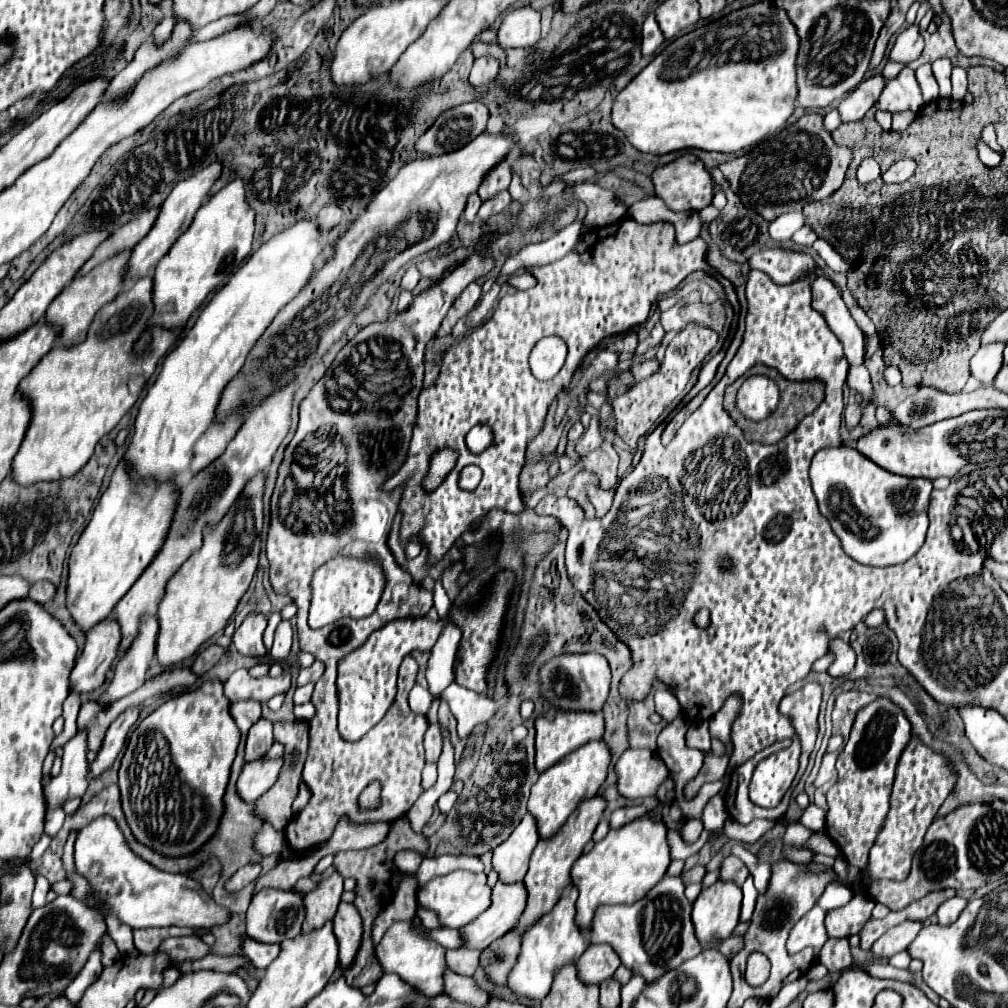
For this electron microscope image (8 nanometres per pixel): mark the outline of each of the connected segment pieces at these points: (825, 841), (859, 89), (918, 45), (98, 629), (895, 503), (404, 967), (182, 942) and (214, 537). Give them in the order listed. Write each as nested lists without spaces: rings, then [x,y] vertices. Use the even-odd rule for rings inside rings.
[[[818,832],[816,836],[812,836],[810,838],[810,842],[806,844],[806,848],[810,848],[810,850],[814,850],[814,852],[818,852],[818,854],[826,854],[826,856],[832,856],[832,858],[836,858],[838,856],[838,846],[832,842],[832,838],[828,838],[828,834],[826,832]]]
[[[874,74],[868,80],[860,82],[848,96],[838,104],[838,112],[842,122],[856,122],[864,118],[864,114],[878,102],[878,96],[884,88],[886,80],[882,74]]]
[[[912,24],[904,32],[898,34],[888,58],[892,62],[908,64],[922,54],[922,48],[924,48],[924,38],[920,36],[920,28],[918,28],[918,24]]]
[[[106,618],[104,622],[96,624],[86,634],[84,650],[78,656],[70,674],[72,692],[90,694],[104,684],[106,672],[116,658],[118,642],[120,642],[120,630],[116,630],[116,622],[112,622],[112,618]]]
[[[848,444],[818,450],[816,456],[812,458],[810,480],[812,480],[812,490],[820,504],[820,512],[832,524],[832,530],[838,534],[844,552],[856,558],[858,562],[876,564],[876,566],[900,564],[920,550],[928,530],[926,510],[932,492],[932,480],[890,474],[888,470],[880,468],[878,464],[874,464],[870,458],[866,458]]]
[[[412,919],[392,924],[388,932],[384,934],[382,942],[376,946],[376,958],[384,972],[394,972],[402,980],[406,980],[410,986],[420,990],[426,996],[444,992],[442,984],[442,972],[446,968],[444,962],[444,948],[432,940],[424,940],[424,927],[412,928]]]
[[[178,936],[178,938],[166,938],[158,950],[168,954],[176,962],[182,962],[206,956],[210,946],[204,944],[200,936]]]
[[[256,474],[256,478],[248,482],[236,506],[232,506],[216,526],[204,530],[202,548],[170,578],[168,590],[158,606],[160,632],[156,640],[156,660],[164,670],[172,670],[194,656],[200,644],[222,630],[248,590],[260,554],[264,478],[264,474]]]

